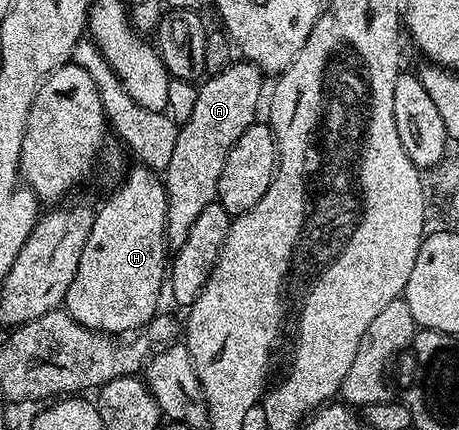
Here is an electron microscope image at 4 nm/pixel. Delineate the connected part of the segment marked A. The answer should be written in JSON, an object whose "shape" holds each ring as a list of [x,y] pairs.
{"shape":[[[232,62],[225,70],[221,70],[221,74],[216,76],[207,76],[206,79],[198,85],[199,93],[197,94],[197,103],[193,106],[193,114],[189,114],[189,118],[180,127],[177,134],[177,142],[173,151],[173,158],[169,161],[169,166],[165,171],[165,183],[167,186],[167,242],[172,249],[178,250],[185,242],[187,235],[193,230],[193,224],[197,222],[197,218],[201,215],[201,210],[205,210],[205,206],[216,203],[219,195],[219,179],[221,178],[221,166],[225,166],[225,158],[227,152],[233,150],[233,142],[237,142],[237,138],[241,138],[241,134],[245,134],[245,130],[249,130],[249,126],[256,123],[259,112],[259,99],[264,99],[265,88],[263,92],[264,73],[260,72],[259,67],[250,62]]]}

